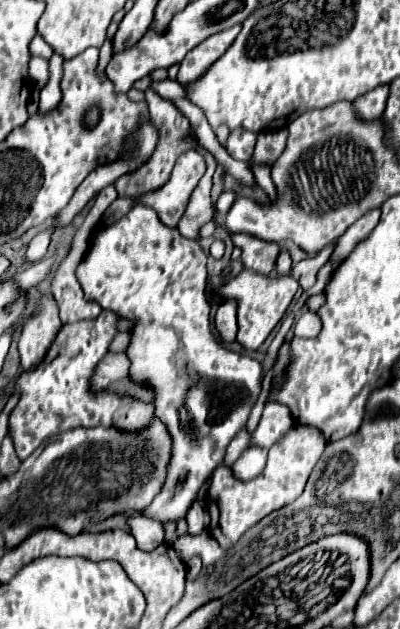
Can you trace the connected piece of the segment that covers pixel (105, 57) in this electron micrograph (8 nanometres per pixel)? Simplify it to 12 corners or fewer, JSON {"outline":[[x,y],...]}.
{"outline":[[112,39],[99,49],[98,72],[104,72],[112,56]]}

